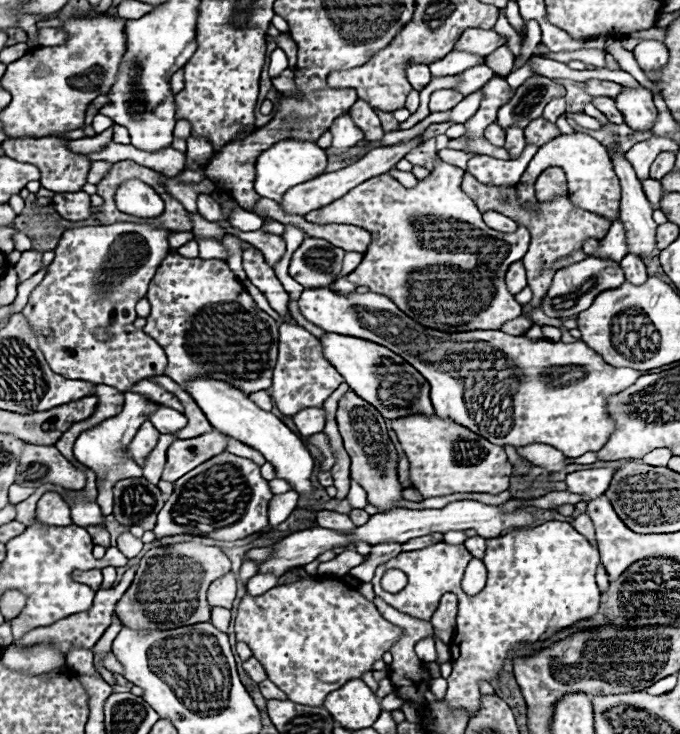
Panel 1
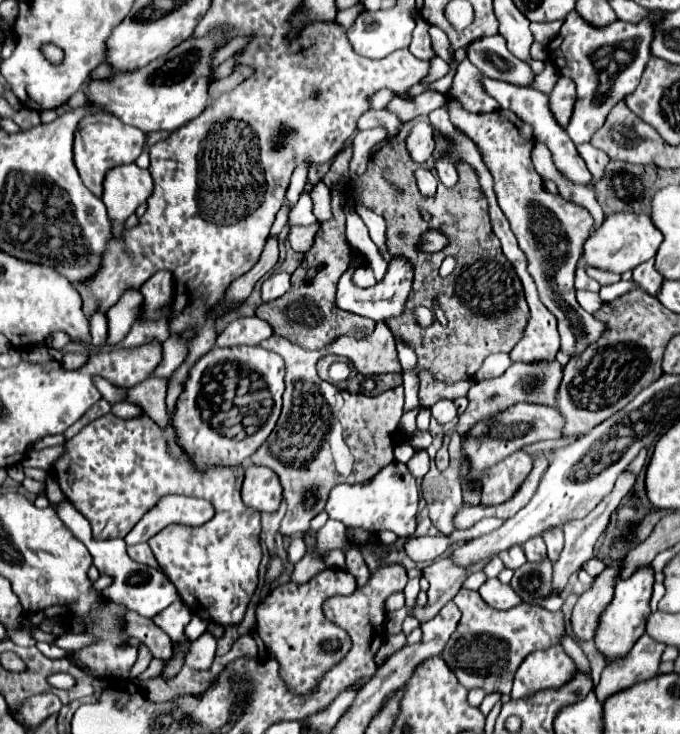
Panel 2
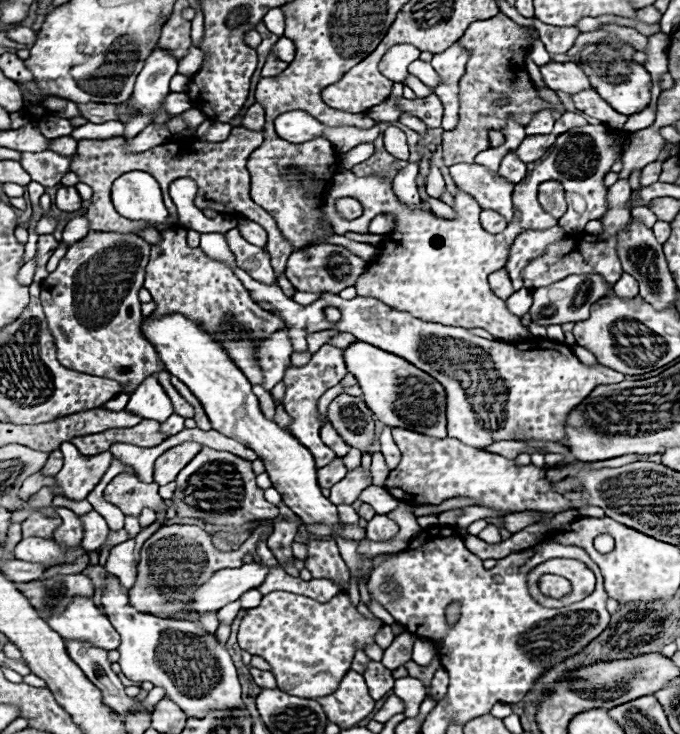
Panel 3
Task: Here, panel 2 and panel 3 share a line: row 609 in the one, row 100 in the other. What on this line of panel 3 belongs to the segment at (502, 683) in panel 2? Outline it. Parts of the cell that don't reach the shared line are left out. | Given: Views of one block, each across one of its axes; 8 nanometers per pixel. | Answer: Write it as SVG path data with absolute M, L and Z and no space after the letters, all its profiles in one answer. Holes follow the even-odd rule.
M496 14L494 18L480 20L468 26L460 44L472 52L462 82L458 84L460 92L460 124L456 130L444 132L442 148L444 148L444 162L446 166L458 162L474 162L476 154L490 148L488 130L502 130L506 118L512 114L518 122L528 124L536 112L542 108L550 108L550 104L538 98L534 84L526 72L524 56L526 46L532 40L526 26L518 26L506 14ZM500 96L508 96L510 104L494 106L494 100Z

